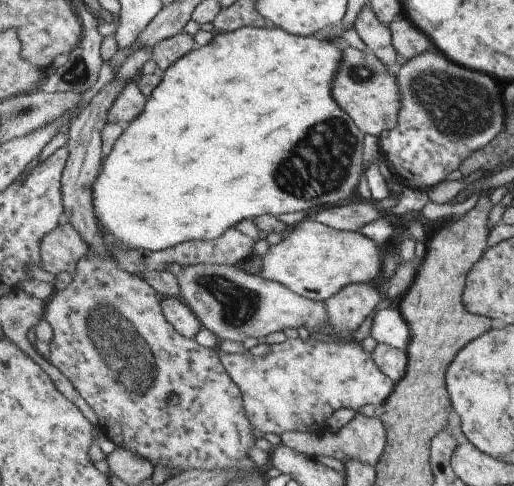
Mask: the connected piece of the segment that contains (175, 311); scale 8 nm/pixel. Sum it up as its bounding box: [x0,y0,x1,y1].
[162,297,202,339]

